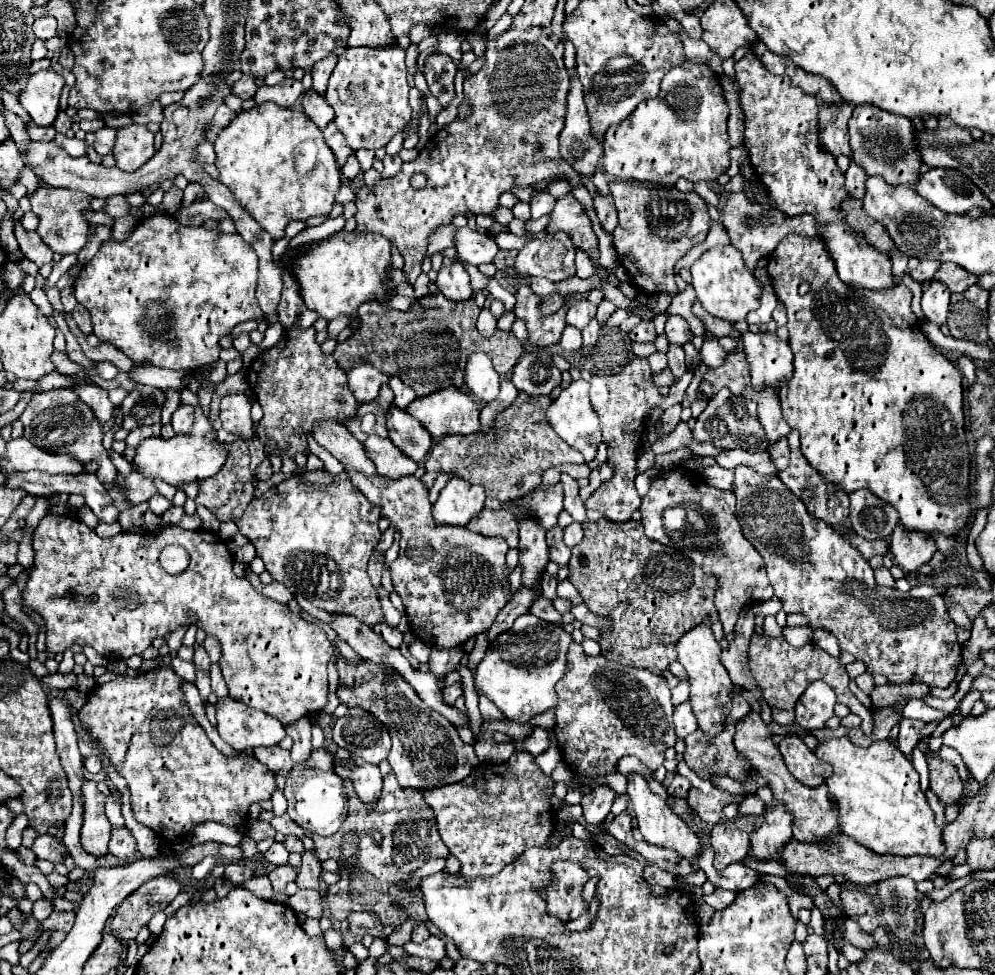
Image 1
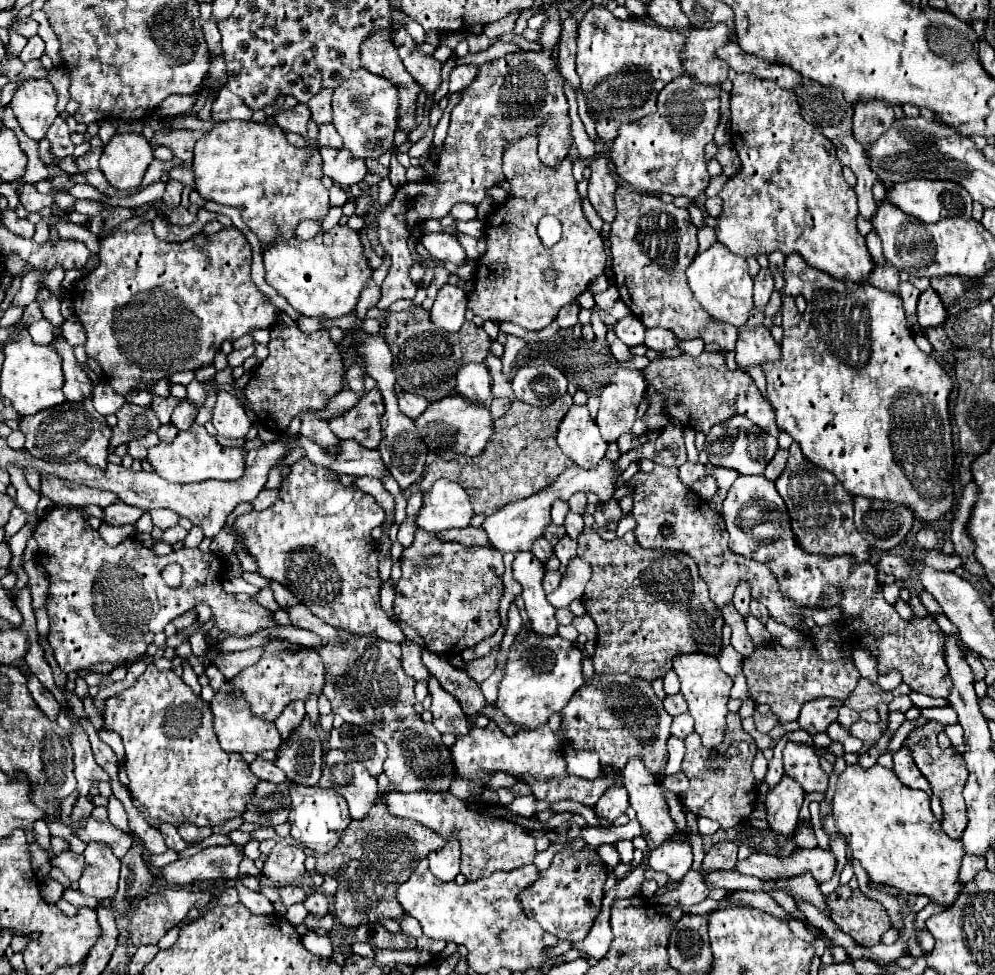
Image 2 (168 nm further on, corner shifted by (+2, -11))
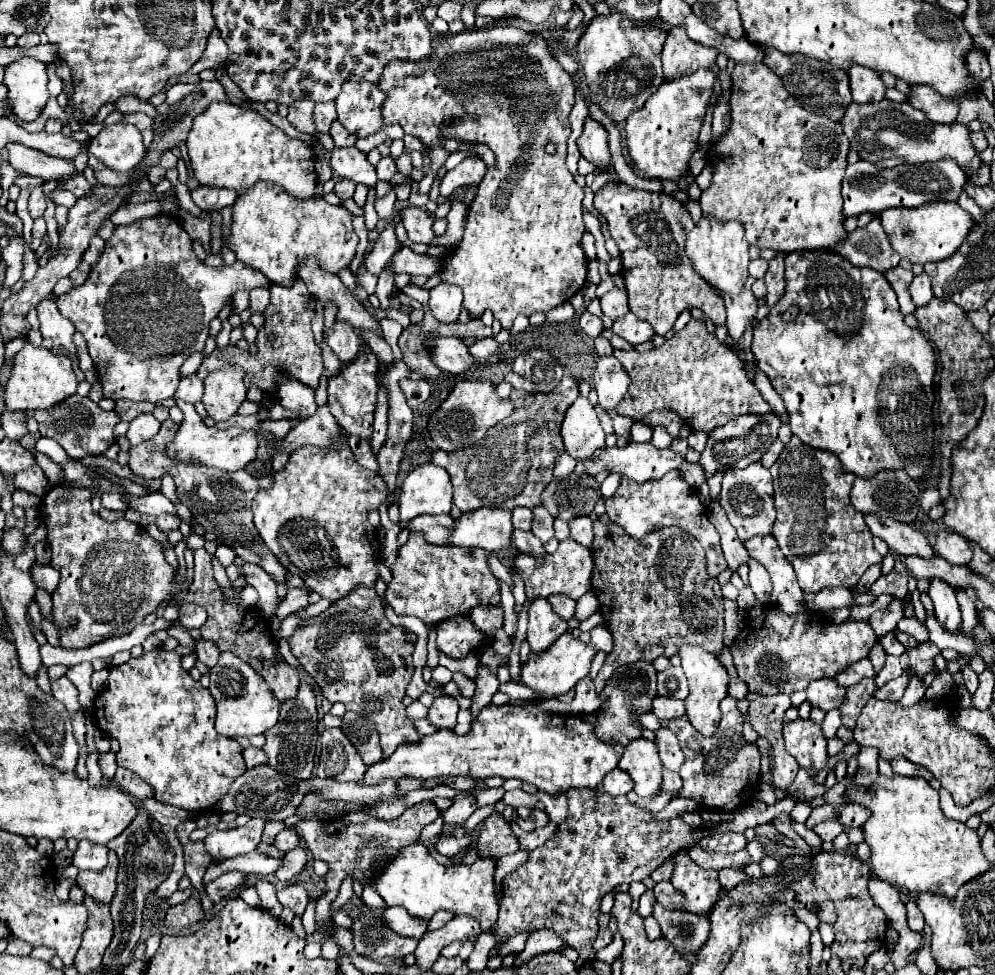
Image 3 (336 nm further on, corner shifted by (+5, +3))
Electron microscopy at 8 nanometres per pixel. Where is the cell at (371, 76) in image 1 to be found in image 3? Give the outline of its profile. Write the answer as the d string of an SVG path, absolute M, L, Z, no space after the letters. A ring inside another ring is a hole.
M348 80L336 98L338 122L354 136L366 138L382 128L380 106L386 94L372 82Z

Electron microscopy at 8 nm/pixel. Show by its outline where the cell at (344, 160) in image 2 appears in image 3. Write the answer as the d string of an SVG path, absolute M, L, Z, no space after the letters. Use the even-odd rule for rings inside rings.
M356 146L350 148L334 148L330 156L330 166L334 174L352 180L356 184L366 184L368 188L376 188L378 176L374 166L366 160L366 154L360 152Z

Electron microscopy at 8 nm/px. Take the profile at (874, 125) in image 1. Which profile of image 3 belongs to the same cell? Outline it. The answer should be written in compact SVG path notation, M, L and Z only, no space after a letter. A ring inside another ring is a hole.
M852 64L848 68L848 78L850 78L852 98L858 104L880 102L884 98L884 94L886 94L886 86L884 86L880 74L866 68L866 66Z

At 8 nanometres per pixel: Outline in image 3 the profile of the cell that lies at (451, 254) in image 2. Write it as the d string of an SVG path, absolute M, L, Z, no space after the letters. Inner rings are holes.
M406 206L398 212L400 222L404 224L408 238L412 242L420 242L420 244L428 244L434 238L434 230L432 230L432 216L424 210L424 208L416 208L416 206Z

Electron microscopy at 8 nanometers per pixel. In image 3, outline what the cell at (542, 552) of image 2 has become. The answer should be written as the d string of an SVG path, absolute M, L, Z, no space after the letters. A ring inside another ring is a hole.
M516 508L516 510L512 512L512 524L514 524L514 528L530 530L530 524L532 524L532 510L528 510L528 508Z

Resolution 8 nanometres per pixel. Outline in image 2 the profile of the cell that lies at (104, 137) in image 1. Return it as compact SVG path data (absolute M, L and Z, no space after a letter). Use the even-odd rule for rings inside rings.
M97 146L97 148L91 148L87 154L83 154L83 156L79 156L77 158L77 164L79 164L79 168L81 170L91 170L91 168L99 168L99 158L101 158L101 146Z

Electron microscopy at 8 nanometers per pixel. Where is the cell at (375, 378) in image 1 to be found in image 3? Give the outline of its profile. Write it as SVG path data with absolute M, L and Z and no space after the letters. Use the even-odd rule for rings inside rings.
M334 322L330 328L324 328L324 338L340 362L350 362L360 352L360 336L352 324Z

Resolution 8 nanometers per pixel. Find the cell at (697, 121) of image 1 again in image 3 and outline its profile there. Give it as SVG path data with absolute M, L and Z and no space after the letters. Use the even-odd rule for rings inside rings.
M698 70L690 76L664 82L646 102L646 106L626 120L626 144L640 176L650 180L680 180L688 172L690 156L698 148L698 132L706 116L706 104L712 96L716 76L712 70Z

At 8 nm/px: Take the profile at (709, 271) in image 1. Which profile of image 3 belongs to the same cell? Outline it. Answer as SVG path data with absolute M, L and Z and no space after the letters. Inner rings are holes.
M702 216L702 220L688 232L686 254L692 260L694 270L706 282L710 282L718 292L734 296L744 290L744 284L748 280L750 256L748 256L748 242L744 236L744 228L742 224L738 224L738 220L720 222L712 216Z

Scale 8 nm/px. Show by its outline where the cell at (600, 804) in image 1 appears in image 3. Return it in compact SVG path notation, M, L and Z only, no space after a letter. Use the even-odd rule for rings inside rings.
M614 768L604 780L602 780L602 788L610 794L610 796L620 796L620 794L628 794L634 788L634 782L630 780L630 776L626 776L626 772L622 772L620 768Z

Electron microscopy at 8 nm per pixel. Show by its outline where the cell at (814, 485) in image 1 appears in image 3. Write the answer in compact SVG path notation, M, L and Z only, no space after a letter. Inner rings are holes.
M792 436L790 444L782 450L780 458L770 468L774 478L774 508L776 508L776 522L774 522L774 540L782 548L786 560L790 560L798 584L804 592L818 592L822 588L854 588L862 574L872 566L882 562L882 554L874 550L872 544L866 544L866 536L872 536L864 524L864 516L854 510L850 504L850 488L848 488L848 472L842 470L840 460L826 450L816 450L796 436Z

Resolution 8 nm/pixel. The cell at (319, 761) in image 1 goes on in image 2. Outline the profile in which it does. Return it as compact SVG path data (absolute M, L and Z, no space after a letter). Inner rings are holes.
M307 718L301 722L301 726L297 726L291 738L281 744L277 754L277 766L281 766L281 770L287 774L287 780L295 784L303 786L319 784L323 750L319 734Z

